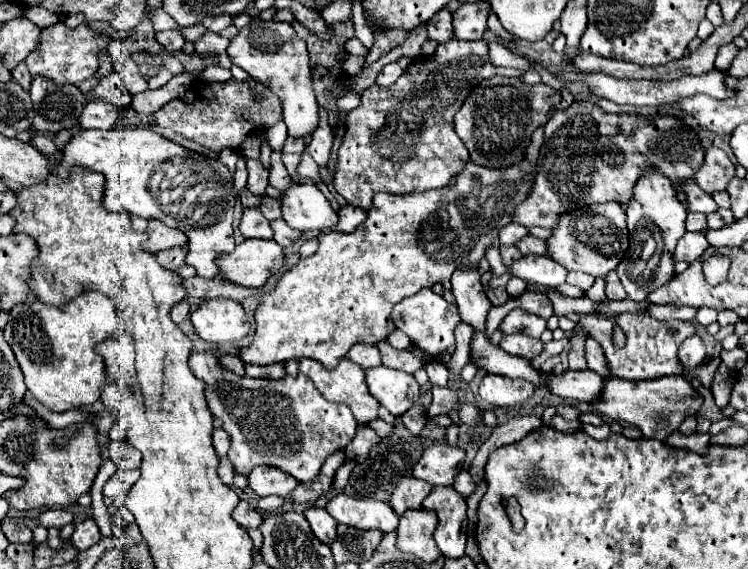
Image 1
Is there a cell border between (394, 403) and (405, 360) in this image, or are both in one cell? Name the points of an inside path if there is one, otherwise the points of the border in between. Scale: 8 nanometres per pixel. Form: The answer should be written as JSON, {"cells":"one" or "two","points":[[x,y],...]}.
{"cells":"two","points":[[382,364],[385,367],[405,371],[405,373],[413,375]]}

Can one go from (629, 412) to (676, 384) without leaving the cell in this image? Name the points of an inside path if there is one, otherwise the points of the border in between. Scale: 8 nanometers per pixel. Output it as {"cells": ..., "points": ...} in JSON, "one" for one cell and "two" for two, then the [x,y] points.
{"cells":"one","points":[[644,389]]}

